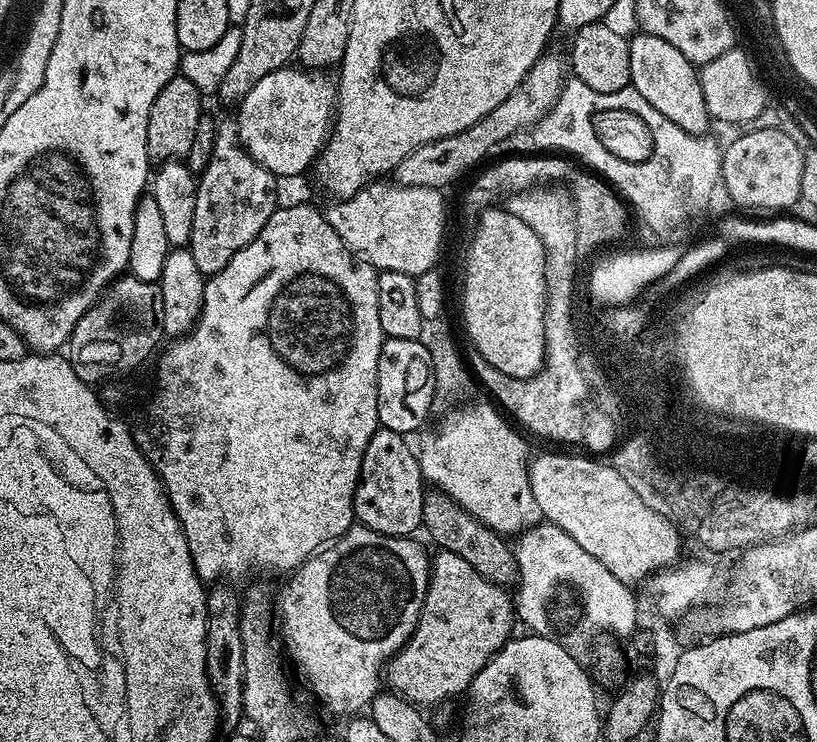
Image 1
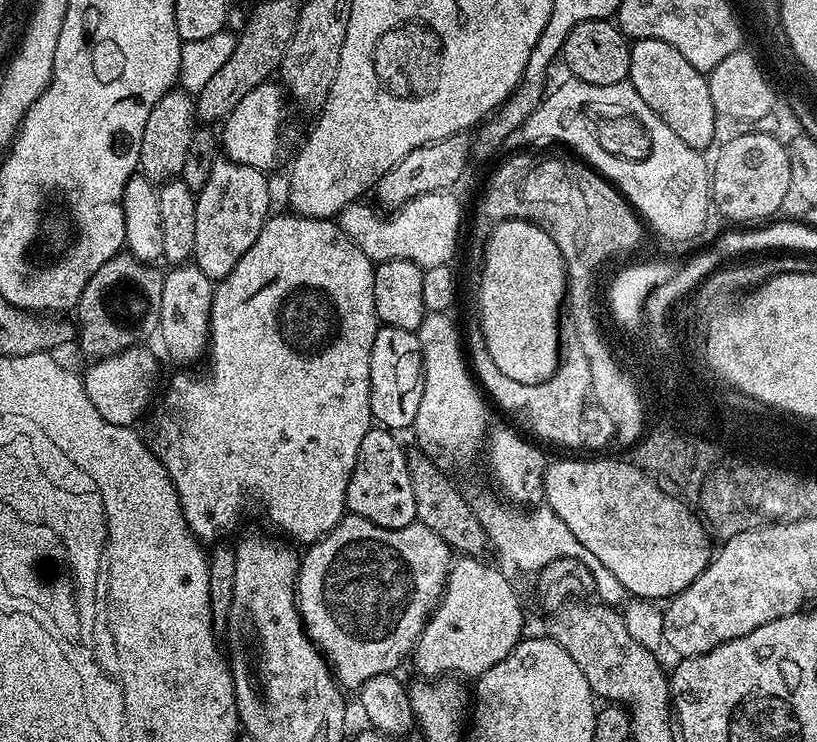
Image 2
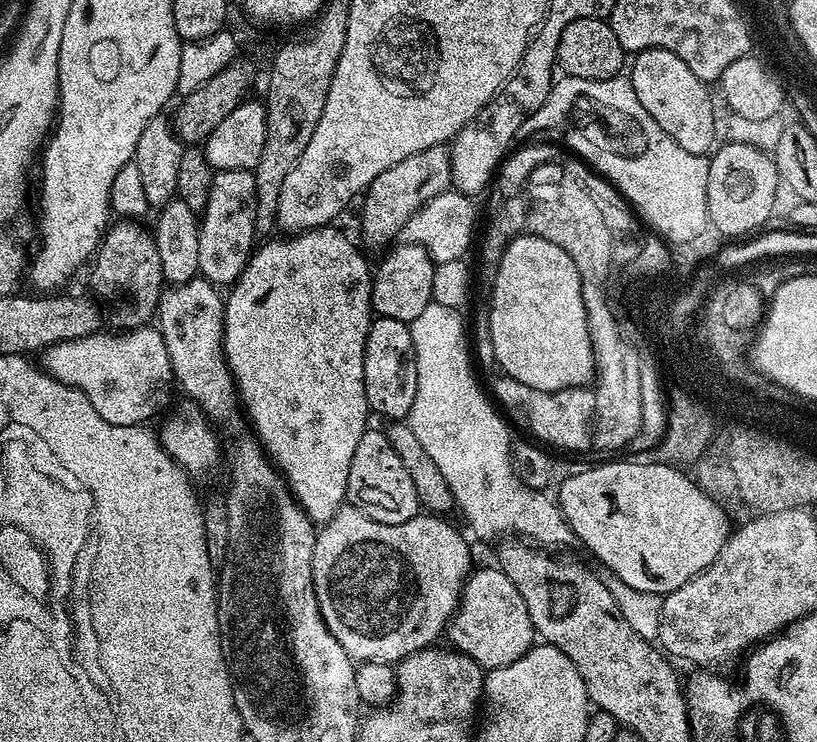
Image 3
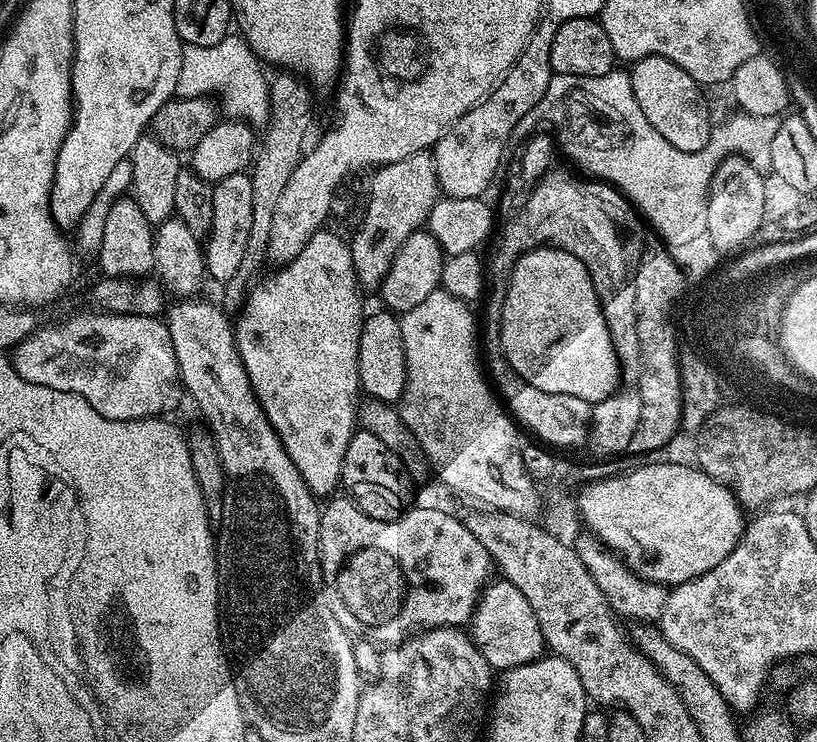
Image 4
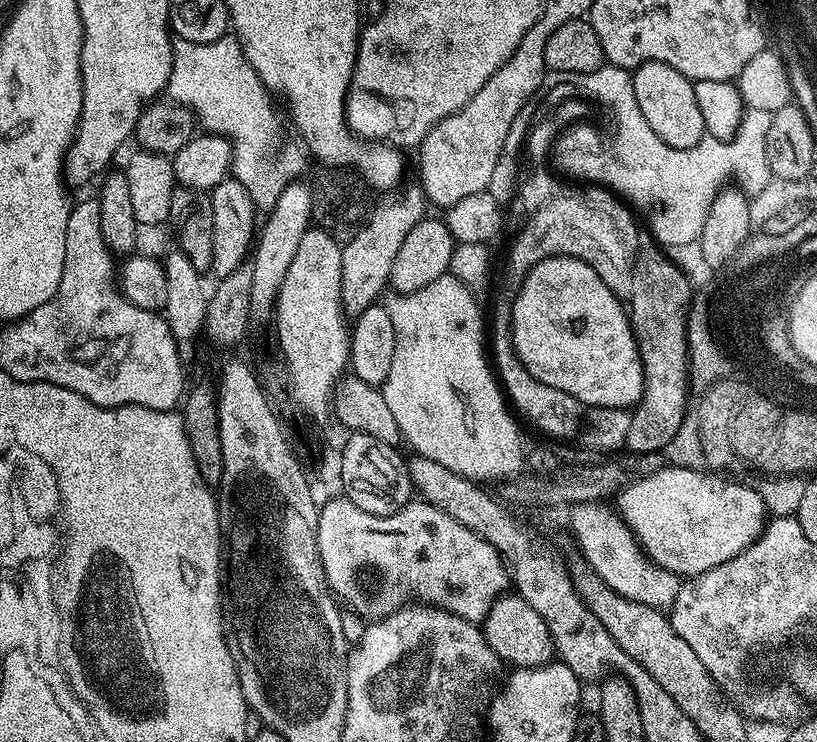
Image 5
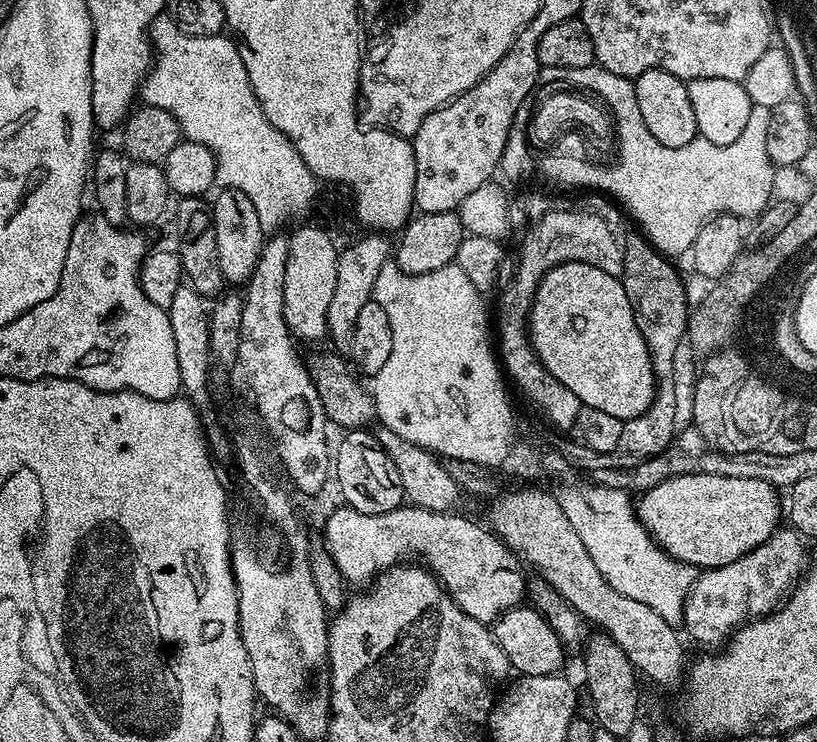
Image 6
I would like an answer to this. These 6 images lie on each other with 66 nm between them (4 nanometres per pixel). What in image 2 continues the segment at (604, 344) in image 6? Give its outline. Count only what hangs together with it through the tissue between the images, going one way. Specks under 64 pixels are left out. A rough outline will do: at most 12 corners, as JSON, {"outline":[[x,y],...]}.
{"outline":[[528,220],[486,237],[476,308],[494,366],[555,374],[568,269]]}

